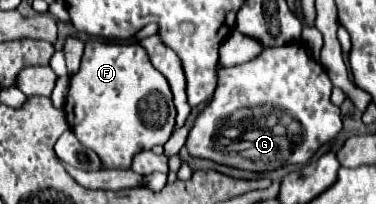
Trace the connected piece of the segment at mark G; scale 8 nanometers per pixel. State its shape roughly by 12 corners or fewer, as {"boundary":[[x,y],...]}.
{"boundary":[[301,42],[219,70],[185,148],[247,172],[341,132]]}

